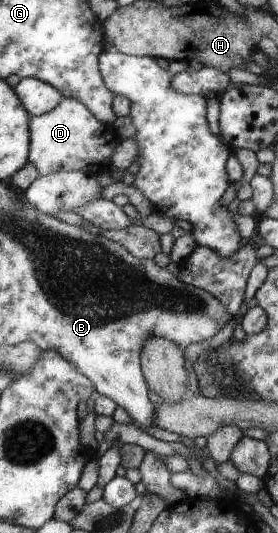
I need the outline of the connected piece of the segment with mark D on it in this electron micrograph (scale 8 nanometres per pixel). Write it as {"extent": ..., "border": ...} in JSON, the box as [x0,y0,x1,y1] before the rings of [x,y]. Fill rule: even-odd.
{"extent":[30,97,118,176],"border":[[[62,97],[54,109],[39,116],[30,116],[30,163],[36,167],[39,176],[60,170],[89,170],[95,175],[104,173],[118,145],[110,124],[107,124],[110,127],[110,141],[104,139],[104,126],[77,99]]]}

